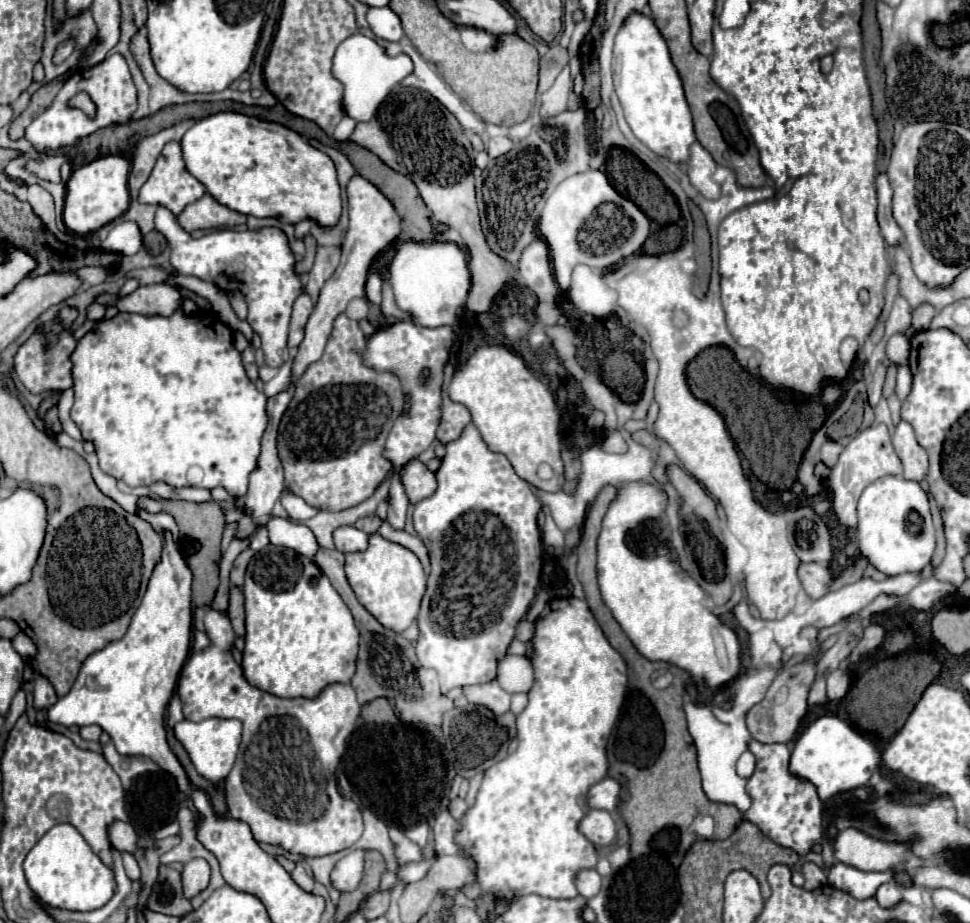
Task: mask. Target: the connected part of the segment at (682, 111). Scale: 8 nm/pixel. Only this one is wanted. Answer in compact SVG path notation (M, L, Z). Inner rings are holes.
M630 12L620 26L614 40L614 88L624 108L626 122L638 140L642 140L654 154L672 162L686 162L690 144L696 140L692 116L680 76L672 64L668 46L652 16Z

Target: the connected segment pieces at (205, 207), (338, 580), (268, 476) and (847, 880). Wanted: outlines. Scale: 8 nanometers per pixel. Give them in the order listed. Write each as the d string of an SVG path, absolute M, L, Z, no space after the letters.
M204 194L200 200L188 204L178 216L180 226L186 232L208 230L208 228L230 228L246 222L246 216L230 210L228 206L218 204L210 194Z
M320 548L314 562L330 578L332 586L336 588L336 592L342 596L342 600L350 608L350 612L352 612L352 616L358 624L358 630L360 630L360 652L358 652L358 662L356 662L356 674L352 678L352 686L356 688L360 704L368 704L374 698L384 696L384 698L394 702L394 708L404 722L440 726L442 714L448 712L448 708L452 708L454 704L452 704L450 698L440 694L438 678L436 680L426 680L426 674L424 672L420 674L418 658L414 654L414 644L410 640L402 638L402 634L396 634L396 632L384 628L356 600L356 596L354 596L354 592L352 592L352 588L350 588L350 584L344 576L344 554L340 550Z
M292 386L278 394L278 396L272 396L268 398L268 428L262 436L262 452L260 452L260 464L258 464L258 470L252 472L250 476L250 488L244 496L244 514L252 518L252 522L256 526L264 526L268 520L270 520L270 512L272 512L272 506L278 502L282 490L286 488L284 486L284 478L282 478L282 468L280 468L280 458L278 458L278 450L276 450L276 436L278 436L278 424L280 424L280 418L284 414L284 408L288 406L288 400L292 400Z
M836 862L830 870L828 870L828 882L834 888L840 888L842 892L852 894L858 900L868 900L874 898L876 890L894 880L894 870L888 872L864 872L846 864Z

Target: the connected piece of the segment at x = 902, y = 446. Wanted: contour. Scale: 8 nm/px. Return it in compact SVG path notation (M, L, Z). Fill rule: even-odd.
M898 422L896 432L892 436L892 444L896 454L902 460L904 466L904 478L908 480L916 480L920 482L922 478L926 478L928 472L928 454L926 450L918 444L914 430L908 422Z

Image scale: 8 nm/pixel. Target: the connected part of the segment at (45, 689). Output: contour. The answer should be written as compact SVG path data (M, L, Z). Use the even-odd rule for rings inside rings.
M38 676L36 686L34 686L34 706L44 708L48 706L48 702L54 702L54 700L58 700L54 686L44 676Z

